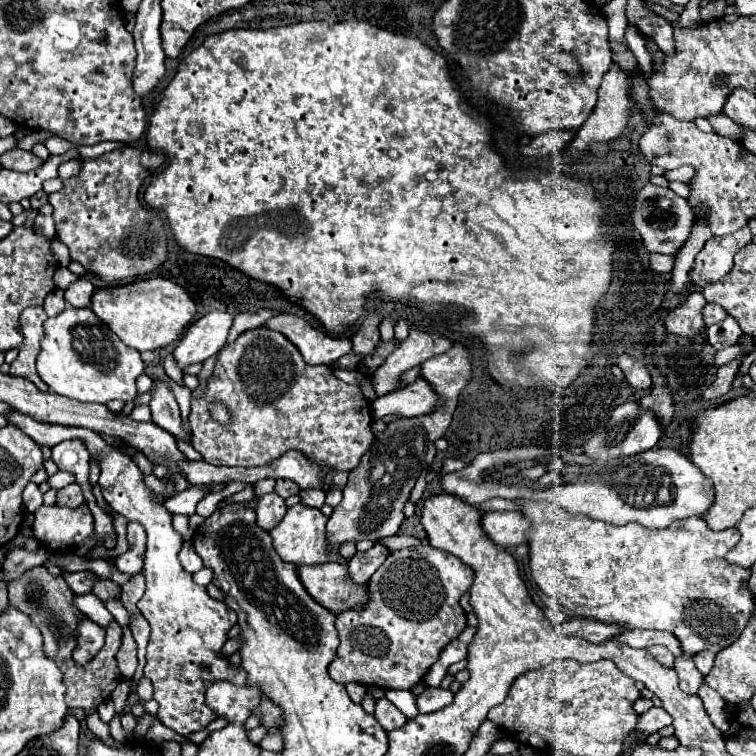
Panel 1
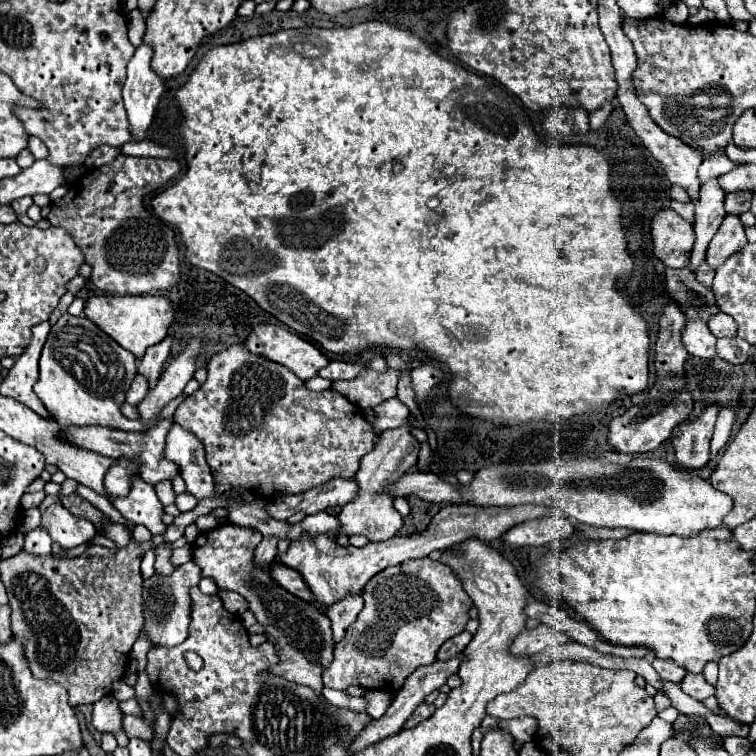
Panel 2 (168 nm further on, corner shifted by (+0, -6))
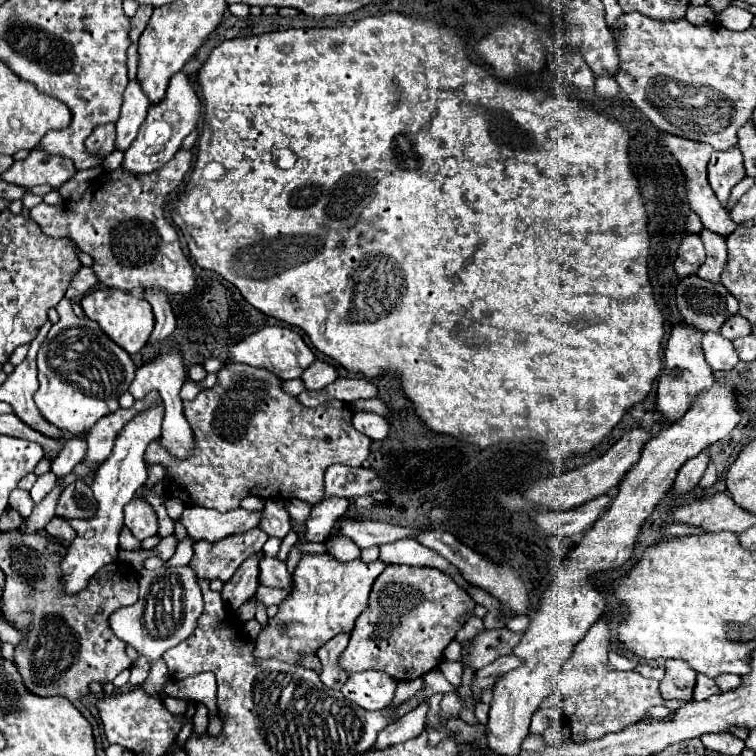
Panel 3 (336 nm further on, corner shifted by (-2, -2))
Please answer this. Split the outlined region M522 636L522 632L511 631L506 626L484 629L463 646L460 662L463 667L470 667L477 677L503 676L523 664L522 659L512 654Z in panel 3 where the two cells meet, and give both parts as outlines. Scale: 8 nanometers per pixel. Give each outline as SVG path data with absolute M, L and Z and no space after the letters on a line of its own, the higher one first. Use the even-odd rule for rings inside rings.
M507 627L484 629L463 646L460 662L473 672L495 663L502 656L512 654L516 644L520 643L523 633L511 631Z
M508 655L499 657L495 663L491 663L482 669L478 669L475 672L477 677L486 677L491 675L503 676L505 673L517 669L520 664L523 664L522 659L516 657L516 655Z

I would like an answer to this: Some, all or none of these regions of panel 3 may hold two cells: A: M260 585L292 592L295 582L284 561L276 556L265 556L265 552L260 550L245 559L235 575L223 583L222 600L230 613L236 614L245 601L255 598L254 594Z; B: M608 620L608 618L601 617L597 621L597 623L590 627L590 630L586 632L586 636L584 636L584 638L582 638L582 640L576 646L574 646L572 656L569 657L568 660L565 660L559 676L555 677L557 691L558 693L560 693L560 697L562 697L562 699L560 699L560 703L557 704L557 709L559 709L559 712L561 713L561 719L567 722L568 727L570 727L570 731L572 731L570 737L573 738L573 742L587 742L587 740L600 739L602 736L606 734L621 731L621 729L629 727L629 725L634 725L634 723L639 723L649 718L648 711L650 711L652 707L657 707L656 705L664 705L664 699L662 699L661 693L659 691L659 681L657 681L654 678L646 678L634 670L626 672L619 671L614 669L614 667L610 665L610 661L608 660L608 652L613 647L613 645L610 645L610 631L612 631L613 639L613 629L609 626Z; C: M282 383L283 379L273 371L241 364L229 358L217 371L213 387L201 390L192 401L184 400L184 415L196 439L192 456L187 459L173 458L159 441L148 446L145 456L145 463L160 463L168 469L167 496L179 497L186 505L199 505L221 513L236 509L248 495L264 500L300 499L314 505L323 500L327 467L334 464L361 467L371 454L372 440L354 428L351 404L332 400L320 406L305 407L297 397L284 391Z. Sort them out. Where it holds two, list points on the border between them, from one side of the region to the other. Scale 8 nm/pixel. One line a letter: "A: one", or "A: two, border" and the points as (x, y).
A: two, border (264, 555), (258, 564), (258, 580), (260, 584)
B: one
C: one

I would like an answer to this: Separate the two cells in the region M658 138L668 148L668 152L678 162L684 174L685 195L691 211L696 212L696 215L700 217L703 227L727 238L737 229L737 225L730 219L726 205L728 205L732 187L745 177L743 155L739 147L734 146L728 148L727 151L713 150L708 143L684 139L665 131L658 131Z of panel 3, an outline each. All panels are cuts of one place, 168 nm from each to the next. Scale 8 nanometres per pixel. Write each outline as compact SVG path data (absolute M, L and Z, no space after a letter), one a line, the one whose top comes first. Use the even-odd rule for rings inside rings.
M658 131L658 138L668 148L668 152L678 162L681 172L684 174L685 195L691 211L696 212L696 215L700 217L699 219L701 219L703 227L714 231L716 234L720 234L723 238L727 238L728 235L737 229L737 225L736 222L730 219L729 211L725 207L722 207L719 199L716 198L716 194L711 189L710 182L708 182L707 165L713 151L712 146L708 143L674 136L665 131Z
M734 146L727 151L713 150L707 165L707 177L716 198L726 208L732 187L745 177L743 155L739 147Z

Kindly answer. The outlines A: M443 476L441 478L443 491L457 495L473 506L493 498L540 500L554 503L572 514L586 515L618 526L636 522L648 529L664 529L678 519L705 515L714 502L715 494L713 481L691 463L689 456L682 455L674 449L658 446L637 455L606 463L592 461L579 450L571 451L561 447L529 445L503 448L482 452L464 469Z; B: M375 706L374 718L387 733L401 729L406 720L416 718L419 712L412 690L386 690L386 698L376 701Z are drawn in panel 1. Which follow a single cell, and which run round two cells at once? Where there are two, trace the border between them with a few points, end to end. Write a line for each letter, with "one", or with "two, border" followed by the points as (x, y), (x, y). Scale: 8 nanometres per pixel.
A: one
B: two, border (385, 698), (397, 708), (407, 719)

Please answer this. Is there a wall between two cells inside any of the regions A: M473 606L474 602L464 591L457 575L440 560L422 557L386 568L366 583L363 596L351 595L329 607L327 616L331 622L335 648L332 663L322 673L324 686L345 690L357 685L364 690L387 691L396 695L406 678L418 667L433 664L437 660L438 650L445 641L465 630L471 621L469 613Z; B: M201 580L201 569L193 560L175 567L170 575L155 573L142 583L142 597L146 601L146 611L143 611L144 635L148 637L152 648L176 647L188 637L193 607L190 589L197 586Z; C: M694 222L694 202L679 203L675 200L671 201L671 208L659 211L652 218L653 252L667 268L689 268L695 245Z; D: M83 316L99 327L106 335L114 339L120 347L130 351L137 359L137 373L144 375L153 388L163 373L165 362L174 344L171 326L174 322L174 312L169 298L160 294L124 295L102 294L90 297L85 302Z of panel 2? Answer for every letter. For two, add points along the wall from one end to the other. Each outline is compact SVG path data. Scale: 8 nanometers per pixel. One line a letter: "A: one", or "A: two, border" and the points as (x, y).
A: two, border (363, 596), (362, 607), (337, 646)
B: one
C: two, border (671, 208), (682, 217), (692, 224)
D: two, border (170, 331), (152, 345), (138, 361)

